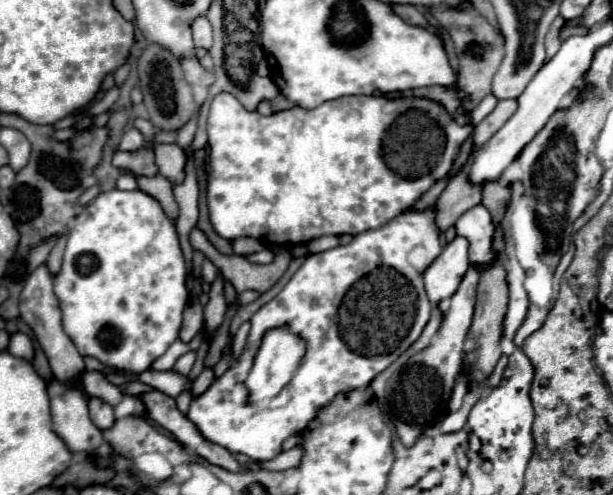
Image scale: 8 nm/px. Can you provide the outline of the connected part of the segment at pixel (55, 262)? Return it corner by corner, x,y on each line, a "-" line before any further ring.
58,238
58,242
56,242
54,250
50,252
50,258
46,260
46,264
48,264
48,268
50,268
50,274
52,274
52,276
56,276
56,274
58,274
58,270
60,270
60,266
62,266
64,246
66,246
66,238

